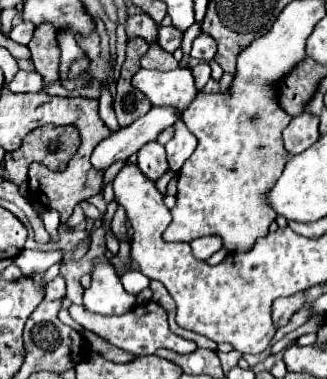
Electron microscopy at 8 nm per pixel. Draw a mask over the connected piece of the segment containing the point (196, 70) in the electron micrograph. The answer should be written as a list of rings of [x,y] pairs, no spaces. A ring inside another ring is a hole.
[[[198,63],[196,67],[192,67],[192,75],[194,75],[194,83],[198,87],[198,91],[204,89],[204,85],[210,79],[210,65],[208,63]]]

